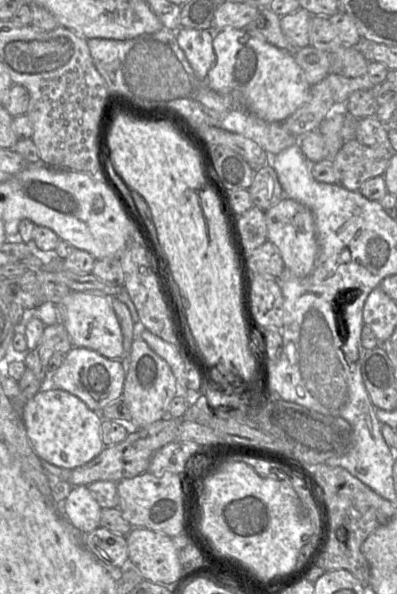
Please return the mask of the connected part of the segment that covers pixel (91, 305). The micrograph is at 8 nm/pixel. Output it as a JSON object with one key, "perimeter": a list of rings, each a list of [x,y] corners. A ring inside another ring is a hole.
{"perimeter":[[[71,291],[58,307],[58,315],[63,323],[73,347],[85,347],[102,356],[121,360],[123,358],[123,335],[110,296],[87,292]]]}

